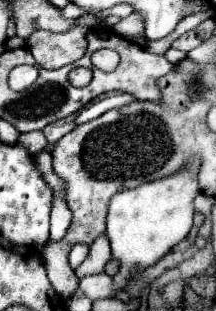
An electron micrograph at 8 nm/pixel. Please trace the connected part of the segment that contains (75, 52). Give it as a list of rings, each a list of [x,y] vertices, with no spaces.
[[[80,17],[78,19],[78,25],[66,33],[48,33],[48,31],[36,31],[28,37],[26,45],[28,49],[32,51],[36,63],[44,69],[58,69],[58,67],[64,67],[64,65],[70,65],[74,61],[78,61],[84,53],[86,53],[86,33],[90,31],[90,19],[96,19],[96,17]]]

